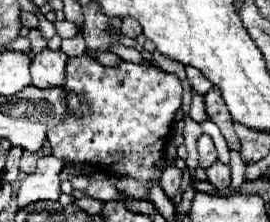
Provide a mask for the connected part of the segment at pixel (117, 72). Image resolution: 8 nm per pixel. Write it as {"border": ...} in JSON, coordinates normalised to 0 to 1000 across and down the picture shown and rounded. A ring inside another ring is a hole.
{"border":[[[274,252],[252,261],[244,279],[244,360],[230,378],[237,423],[274,414],[296,450],[296,514],[304,532],[289,541],[274,505],[252,486],[244,523],[193,577],[178,577],[170,613],[193,658],[193,694],[215,712],[252,712],[267,730],[319,730],[341,748],[363,748],[393,766],[400,784],[437,793],[444,811],[504,811],[519,829],[452,829],[437,820],[437,865],[459,874],[467,892],[489,901],[556,901],[548,856],[556,838],[526,838],[533,820],[556,811],[593,811],[600,757],[585,757],[593,721],[607,712],[615,640],[637,595],[637,550],[644,514],[667,486],[674,459],[674,378],[644,333],[622,333],[593,306],[570,306],[548,279],[504,288],[504,279],[467,279],[452,270],[437,297],[378,297],[333,252]]]}

